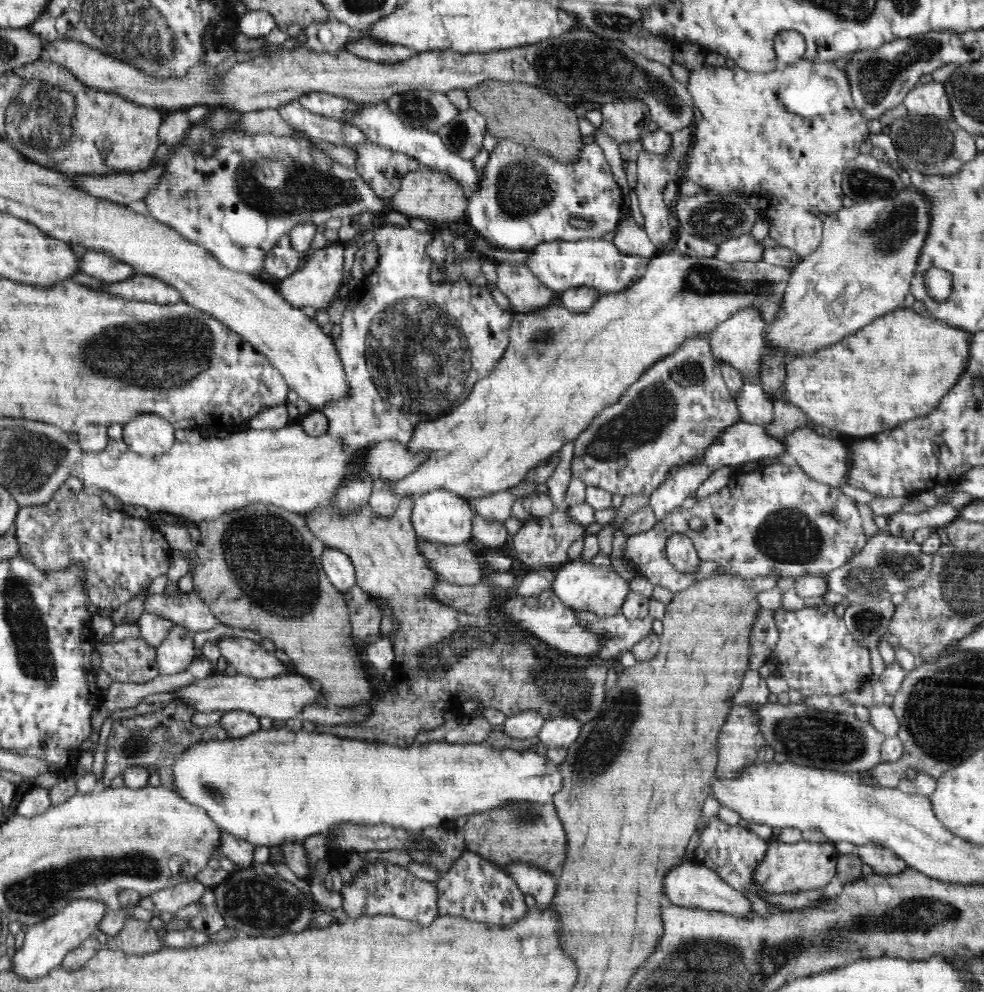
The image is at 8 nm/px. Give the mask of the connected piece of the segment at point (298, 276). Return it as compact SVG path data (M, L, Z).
M333 244L316 250L312 255L305 259L301 268L289 277L282 279L276 289L292 306L301 309L304 306L326 310L330 303L338 295L338 290L342 284L342 274L344 274L344 251L345 248L340 244Z

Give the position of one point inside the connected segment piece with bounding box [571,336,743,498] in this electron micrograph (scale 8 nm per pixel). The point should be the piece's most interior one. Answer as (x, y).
(681, 405)

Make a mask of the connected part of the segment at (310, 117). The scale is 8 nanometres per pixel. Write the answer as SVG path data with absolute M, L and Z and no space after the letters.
M299 99L275 108L278 115L292 126L294 130L308 134L316 140L322 140L332 145L347 145L354 148L360 144L372 144L360 129L341 120L330 119L313 114L300 105Z

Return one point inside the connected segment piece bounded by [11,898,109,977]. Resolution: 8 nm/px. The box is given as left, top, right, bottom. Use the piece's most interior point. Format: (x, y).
(45, 944)

